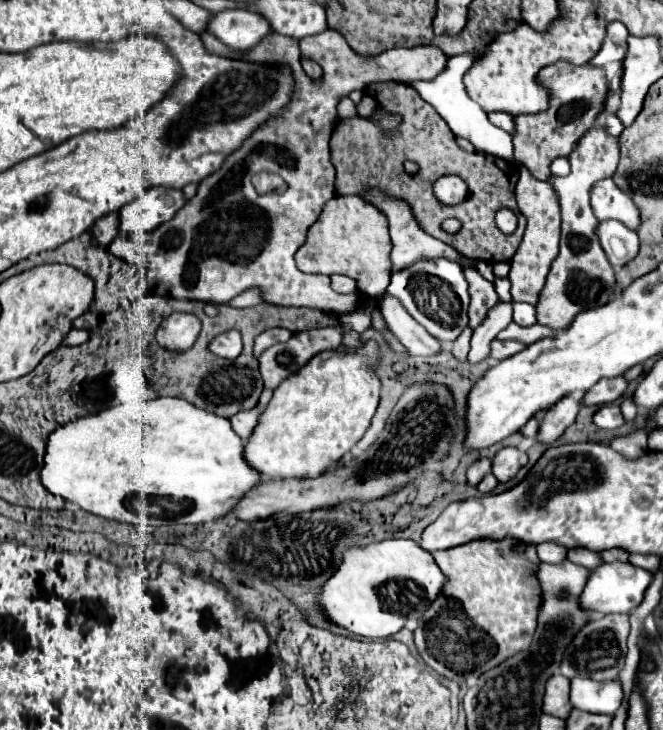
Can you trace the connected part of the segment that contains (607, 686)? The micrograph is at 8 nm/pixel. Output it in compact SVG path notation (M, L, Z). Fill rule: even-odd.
M572 678L572 708L592 714L614 714L622 702L620 682L592 682L588 678Z

